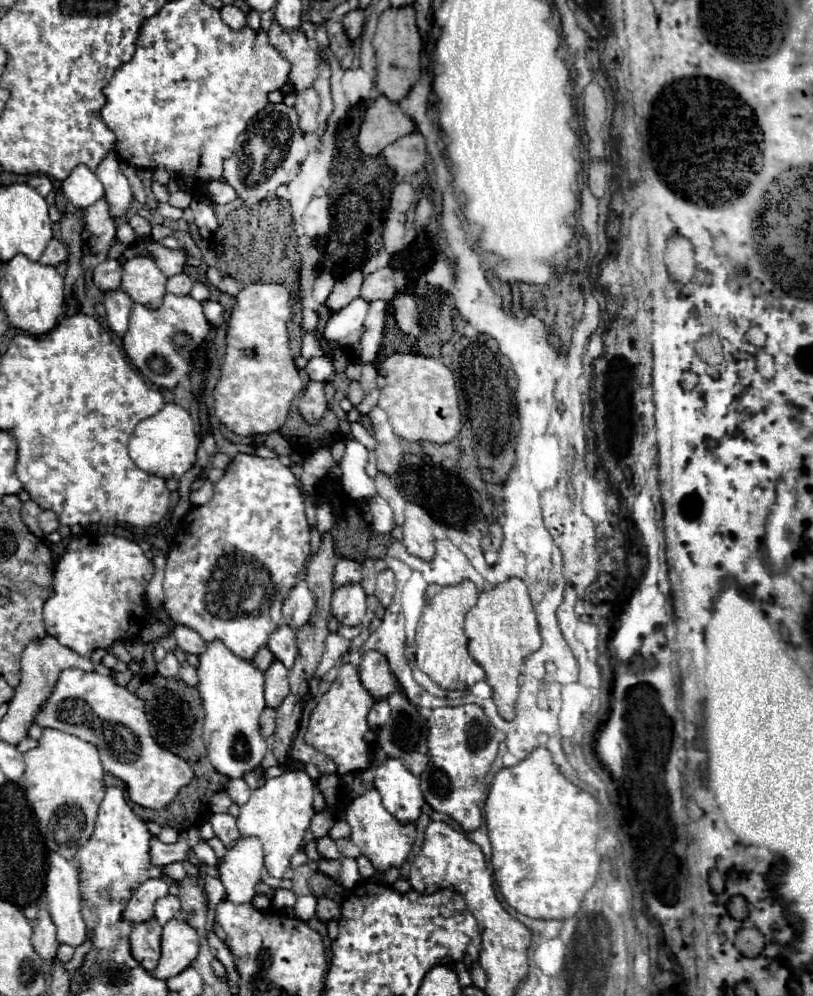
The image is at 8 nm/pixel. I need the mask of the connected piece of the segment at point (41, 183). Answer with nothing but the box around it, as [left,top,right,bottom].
[28,176,52,196]

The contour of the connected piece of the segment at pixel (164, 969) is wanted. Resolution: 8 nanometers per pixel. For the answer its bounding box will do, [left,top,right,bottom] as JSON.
[152,920,198,980]

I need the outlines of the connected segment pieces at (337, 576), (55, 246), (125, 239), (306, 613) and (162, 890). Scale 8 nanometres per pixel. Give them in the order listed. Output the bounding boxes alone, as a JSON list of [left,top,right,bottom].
[[334,558,362,588],[40,240,68,266],[116,224,136,244],[282,576,314,630],[122,880,168,924]]

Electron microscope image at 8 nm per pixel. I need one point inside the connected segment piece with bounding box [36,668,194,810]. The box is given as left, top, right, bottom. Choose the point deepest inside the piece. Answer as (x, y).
(92, 707)

